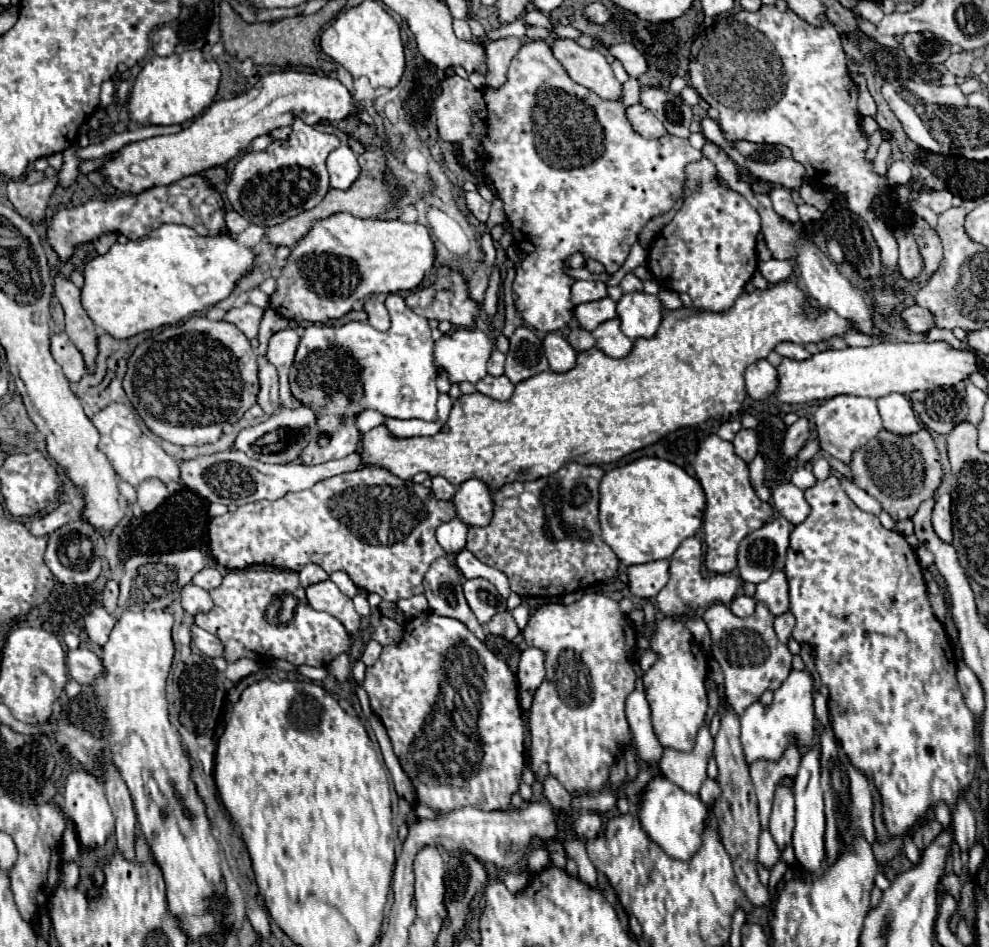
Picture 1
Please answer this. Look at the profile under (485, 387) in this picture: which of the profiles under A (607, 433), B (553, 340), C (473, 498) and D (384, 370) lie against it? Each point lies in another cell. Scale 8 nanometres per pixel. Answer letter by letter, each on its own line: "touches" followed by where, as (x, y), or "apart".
A: touches (497, 399)
B: apart
C: apart
D: apart

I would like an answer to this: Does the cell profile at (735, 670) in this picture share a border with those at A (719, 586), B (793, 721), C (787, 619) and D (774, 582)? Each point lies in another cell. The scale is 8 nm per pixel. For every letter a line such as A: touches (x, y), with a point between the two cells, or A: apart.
A: touches (717, 602)
B: touches (785, 680)
C: touches (775, 633)
D: touches (767, 608)

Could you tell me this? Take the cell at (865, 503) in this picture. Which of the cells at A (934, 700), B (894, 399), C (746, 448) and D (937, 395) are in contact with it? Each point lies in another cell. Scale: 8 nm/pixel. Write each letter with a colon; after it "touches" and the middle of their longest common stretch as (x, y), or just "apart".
A: touches (851, 498)
B: apart
C: apart
D: apart

